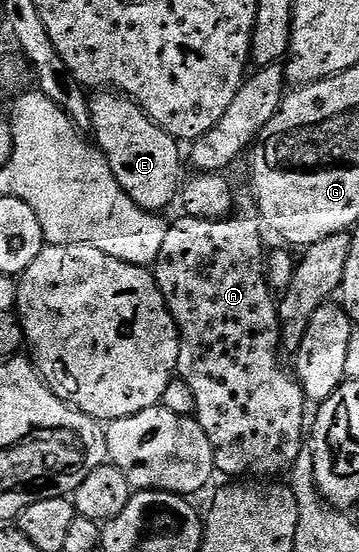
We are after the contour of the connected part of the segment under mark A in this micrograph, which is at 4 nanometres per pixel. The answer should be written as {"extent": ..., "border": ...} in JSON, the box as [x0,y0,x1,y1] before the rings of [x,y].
{"extent":[153,207,309,479],"border":[[[250,207],[244,213],[236,212],[217,221],[209,219],[197,219],[186,215],[180,216],[180,221],[170,222],[165,243],[161,247],[161,255],[157,255],[153,266],[155,282],[159,284],[161,295],[169,307],[169,311],[175,320],[175,326],[179,328],[179,368],[178,376],[189,383],[193,390],[193,396],[197,399],[194,418],[199,426],[209,435],[209,447],[213,447],[213,459],[215,468],[220,474],[224,473],[227,479],[275,479],[278,473],[286,474],[291,469],[298,453],[305,448],[305,425],[303,429],[303,416],[307,413],[309,402],[298,380],[290,368],[287,369],[279,362],[281,354],[281,342],[279,339],[279,311],[272,286],[265,272],[265,261],[263,257],[263,233],[264,226],[258,208]]]}

